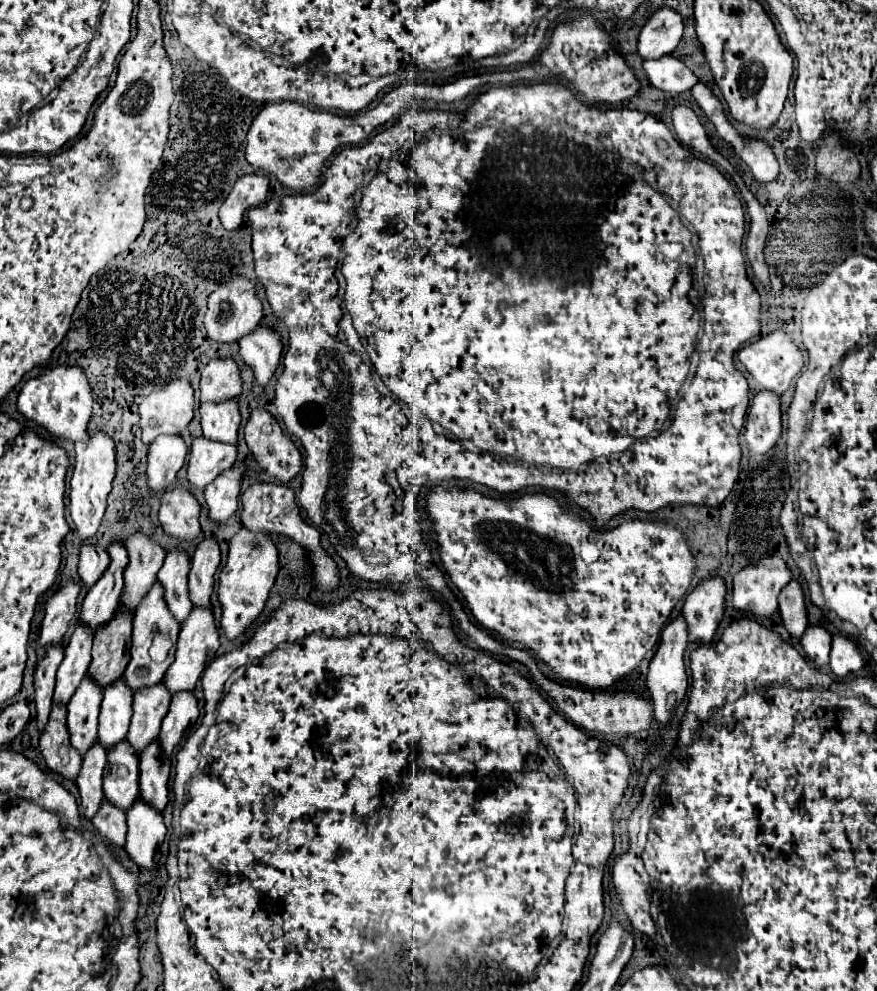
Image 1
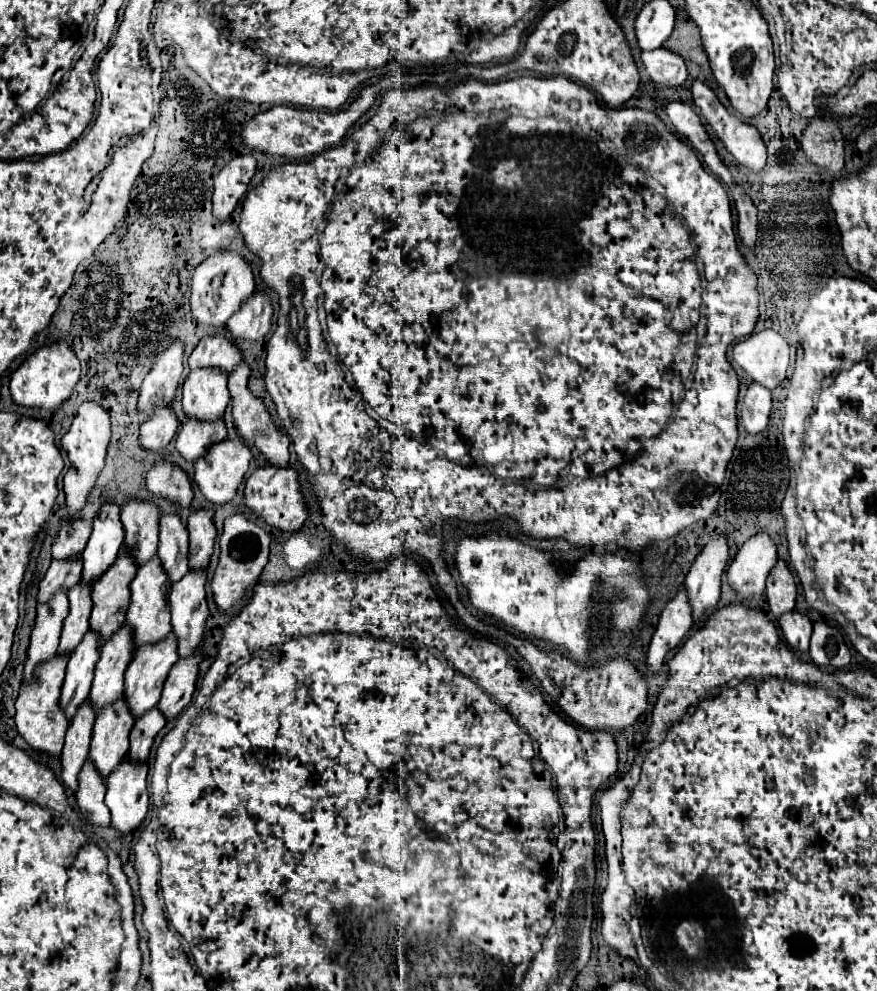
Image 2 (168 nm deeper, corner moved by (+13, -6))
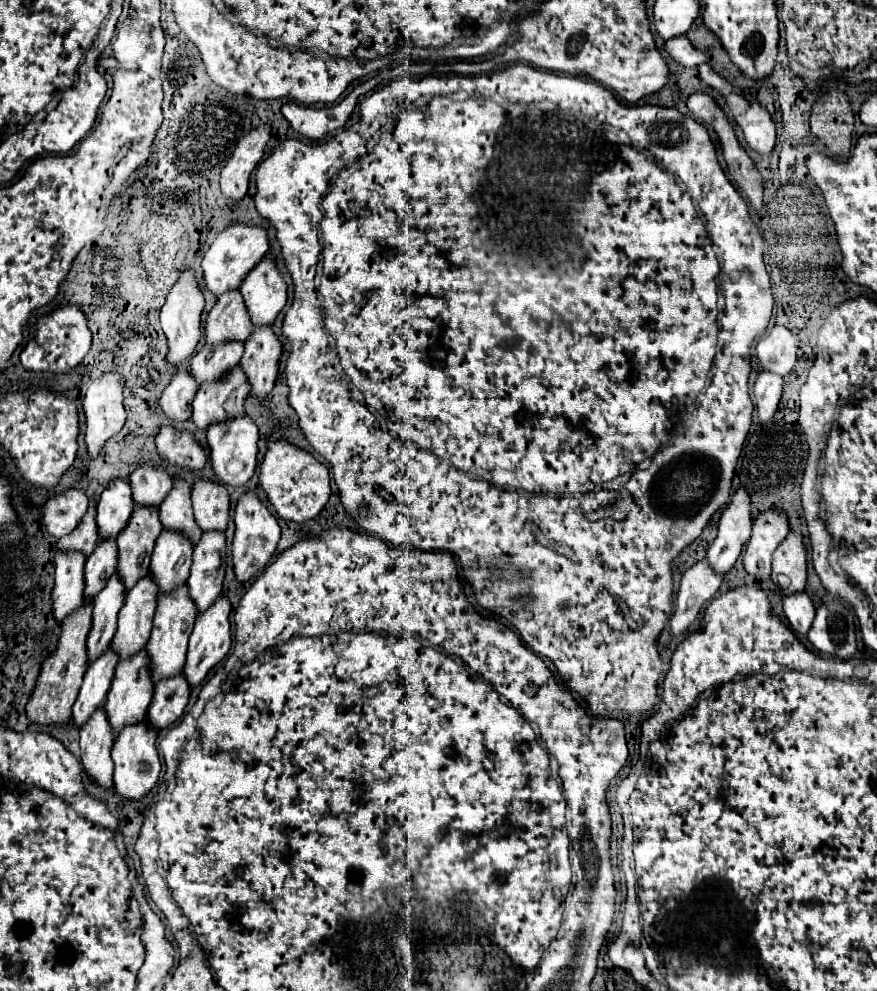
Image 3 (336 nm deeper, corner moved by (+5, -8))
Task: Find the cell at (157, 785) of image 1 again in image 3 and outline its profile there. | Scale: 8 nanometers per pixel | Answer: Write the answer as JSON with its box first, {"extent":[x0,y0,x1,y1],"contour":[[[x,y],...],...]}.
{"extent":[146,675,190,731],"contour":[[[178,675],[178,679],[168,679],[166,683],[158,683],[158,687],[154,687],[154,697],[148,707],[148,717],[146,717],[148,723],[158,731],[170,727],[182,717],[188,705],[188,697],[190,697],[190,687],[186,679],[182,679],[182,675]]]}

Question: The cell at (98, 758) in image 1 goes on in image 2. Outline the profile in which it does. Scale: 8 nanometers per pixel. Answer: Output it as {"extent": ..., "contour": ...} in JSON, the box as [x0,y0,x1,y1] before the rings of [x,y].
{"extent":[62,699,96,791],"contour":[[[90,699],[82,703],[82,709],[74,715],[74,721],[70,723],[66,731],[66,743],[62,749],[62,779],[64,783],[76,791],[78,787],[78,773],[84,765],[88,751],[90,751],[90,737],[92,737],[92,725],[94,725],[96,713],[90,709]]]}

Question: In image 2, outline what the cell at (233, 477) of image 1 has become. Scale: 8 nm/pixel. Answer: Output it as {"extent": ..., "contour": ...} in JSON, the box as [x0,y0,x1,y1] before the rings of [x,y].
{"extent":[194,437,252,505],"contour":[[[226,437],[224,441],[210,445],[210,449],[204,453],[204,457],[198,457],[194,481],[198,483],[200,491],[206,495],[208,501],[212,501],[216,505],[228,503],[236,495],[236,489],[248,471],[250,459],[252,459],[252,451],[242,439],[228,439]]]}

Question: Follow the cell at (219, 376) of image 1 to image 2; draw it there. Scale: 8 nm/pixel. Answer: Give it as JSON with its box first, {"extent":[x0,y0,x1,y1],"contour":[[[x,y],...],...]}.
{"extent":[188,335,242,371],"contour":[[[208,335],[204,337],[192,355],[188,357],[190,369],[196,367],[222,367],[224,371],[234,371],[234,367],[242,361],[242,351],[228,335]]]}

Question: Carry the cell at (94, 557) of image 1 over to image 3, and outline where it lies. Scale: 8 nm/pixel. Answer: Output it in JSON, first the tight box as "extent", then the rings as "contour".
{"extent":[44,489,88,539],"contour":[[[70,489],[64,495],[52,497],[44,505],[44,523],[56,539],[70,535],[88,513],[88,497],[80,489]]]}

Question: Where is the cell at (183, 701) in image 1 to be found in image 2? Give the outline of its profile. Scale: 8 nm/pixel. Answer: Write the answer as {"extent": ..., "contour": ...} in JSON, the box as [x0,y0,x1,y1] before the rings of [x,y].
{"extent":[158,645,202,721],"contour":[[[202,645],[194,651],[194,657],[190,659],[178,659],[178,663],[170,669],[168,679],[164,683],[162,699],[158,703],[158,709],[164,713],[164,717],[170,721],[174,719],[192,699],[192,693],[196,689],[196,679],[202,663]]]}

